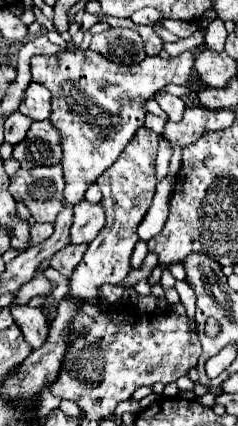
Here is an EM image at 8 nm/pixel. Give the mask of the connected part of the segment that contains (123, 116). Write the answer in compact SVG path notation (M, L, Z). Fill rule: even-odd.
M195 46L177 56L163 60L161 56L145 58L135 66L117 66L93 50L63 50L51 56L33 56L33 80L43 84L53 94L53 112L49 120L61 130L63 140L63 172L65 172L65 202L79 204L83 194L97 176L109 168L125 150L135 132L145 120L145 100L167 84L187 86L195 74L195 58L201 48ZM103 108L103 110L97 110Z

